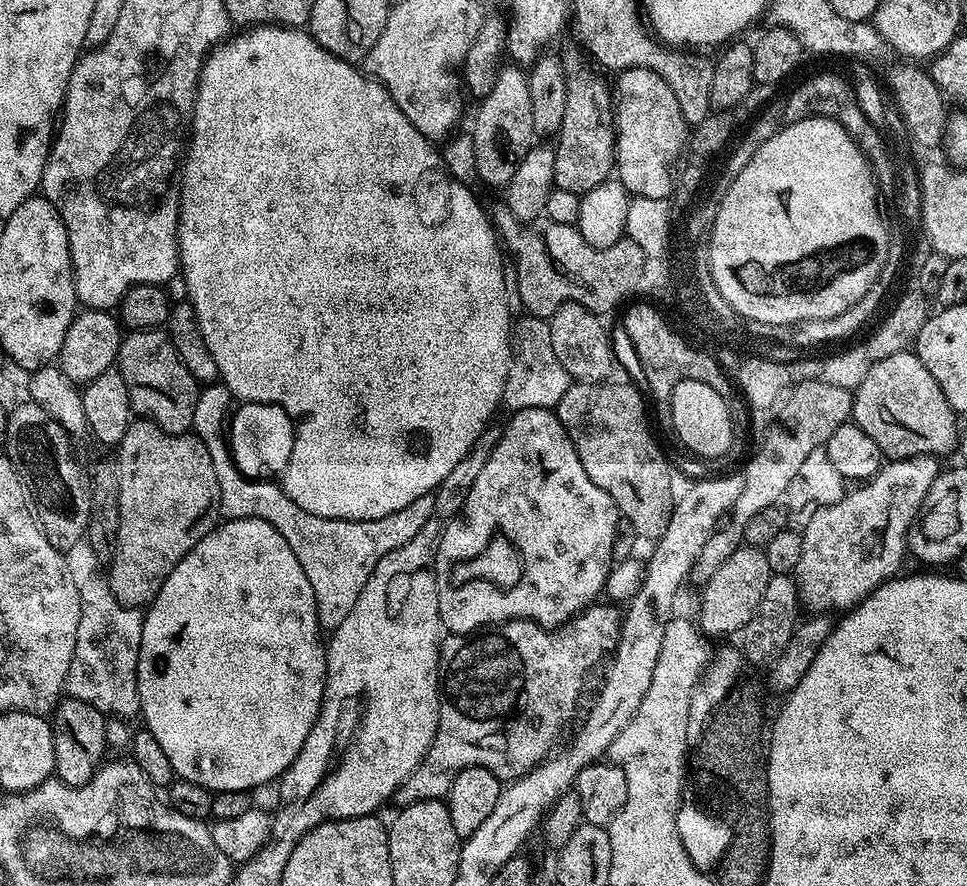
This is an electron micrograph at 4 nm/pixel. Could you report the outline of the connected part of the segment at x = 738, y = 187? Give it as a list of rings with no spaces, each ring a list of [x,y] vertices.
[[[808,117],[792,123],[785,123],[772,138],[759,146],[757,152],[750,158],[742,172],[738,174],[724,196],[719,197],[715,219],[712,220],[711,244],[709,246],[709,265],[712,268],[714,282],[722,298],[746,318],[756,322],[799,325],[802,320],[830,319],[842,314],[848,307],[854,306],[880,276],[880,272],[890,260],[888,255],[889,234],[878,226],[876,212],[870,206],[870,186],[868,172],[862,170],[864,153],[857,149],[848,131],[837,121],[829,117]]]

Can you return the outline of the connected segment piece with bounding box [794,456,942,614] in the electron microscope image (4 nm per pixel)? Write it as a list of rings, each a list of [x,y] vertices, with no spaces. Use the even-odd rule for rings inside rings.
[[[911,456],[908,460],[893,460],[889,459],[887,463],[881,467],[880,471],[872,477],[871,480],[861,483],[853,490],[845,491],[844,496],[837,504],[830,505],[827,508],[815,509],[807,517],[808,525],[802,528],[802,535],[804,541],[802,542],[802,558],[798,562],[794,573],[794,579],[796,581],[796,594],[801,605],[804,604],[809,609],[807,610],[812,614],[843,614],[856,607],[857,604],[861,604],[867,596],[869,596],[875,588],[880,584],[885,584],[887,580],[893,579],[901,571],[900,563],[903,562],[904,556],[906,557],[906,541],[908,539],[908,530],[913,527],[914,521],[917,519],[922,502],[932,483],[934,478],[939,476],[942,471],[941,461],[935,456]]]

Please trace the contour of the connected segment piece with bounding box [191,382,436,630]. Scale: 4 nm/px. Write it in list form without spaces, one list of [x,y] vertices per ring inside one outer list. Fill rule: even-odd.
[[[217,382],[201,387],[191,426],[191,431],[206,446],[206,450],[210,450],[210,459],[214,461],[214,474],[218,474],[220,491],[220,515],[224,520],[258,518],[262,522],[270,522],[270,526],[274,526],[274,530],[286,538],[290,550],[294,550],[294,558],[298,558],[302,570],[306,570],[310,586],[314,586],[314,602],[321,629],[335,630],[342,626],[346,614],[354,610],[354,602],[358,602],[362,586],[366,586],[380,559],[390,550],[410,542],[410,538],[414,538],[414,534],[426,526],[428,519],[436,515],[434,495],[414,498],[410,506],[402,506],[402,510],[377,520],[318,518],[302,510],[302,506],[290,502],[279,483],[267,479],[248,479],[232,463],[229,441],[223,431],[220,433],[220,427],[225,427],[233,404],[234,397],[224,384]]]

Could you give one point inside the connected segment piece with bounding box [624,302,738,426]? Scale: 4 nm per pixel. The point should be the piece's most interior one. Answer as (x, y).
(665, 356)

